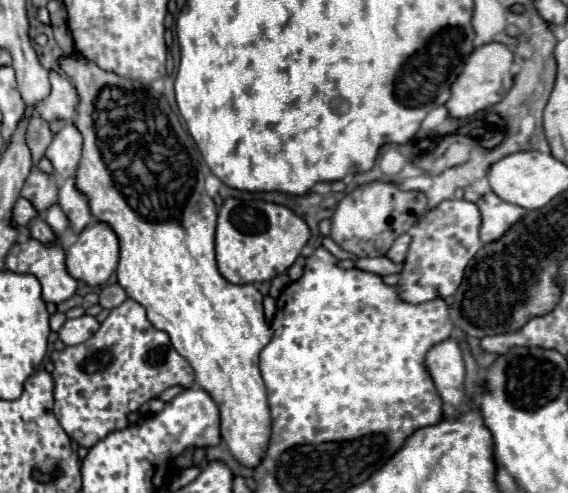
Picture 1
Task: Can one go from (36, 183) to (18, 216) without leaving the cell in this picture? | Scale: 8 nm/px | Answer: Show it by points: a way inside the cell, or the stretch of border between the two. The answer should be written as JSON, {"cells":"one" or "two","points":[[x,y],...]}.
{"cells":"two","points":[[21,197],[29,200],[29,202],[33,204],[33,206],[41,214]]}

